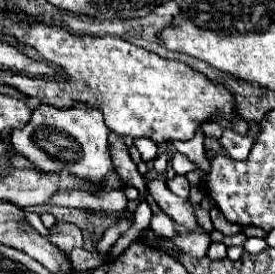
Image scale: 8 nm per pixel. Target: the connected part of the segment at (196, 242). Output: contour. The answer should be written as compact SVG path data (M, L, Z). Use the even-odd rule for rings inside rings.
M188 232L188 234L180 234L176 240L170 240L174 244L174 248L182 250L184 254L196 256L196 258L204 258L206 256L206 248L212 243L208 232Z

